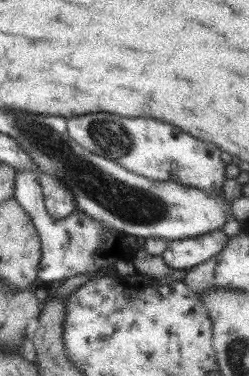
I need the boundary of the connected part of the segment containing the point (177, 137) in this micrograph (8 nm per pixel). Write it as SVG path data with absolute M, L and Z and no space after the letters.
M94 112L94 114L84 114L84 116L74 116L66 120L68 134L78 145L94 152L98 156L105 156L116 161L128 172L136 173L138 176L150 180L170 180L187 187L197 188L205 192L208 196L219 194L224 182L224 163L220 160L220 150L212 144L204 144L196 137L182 132L179 128L160 122L150 120L150 118L122 117L116 114L106 114L106 112Z

